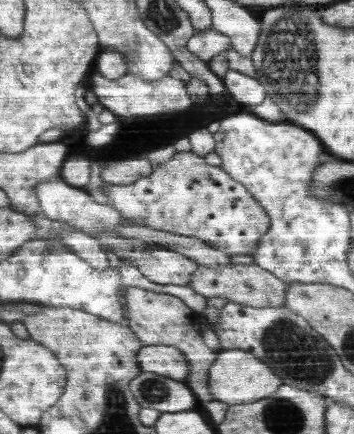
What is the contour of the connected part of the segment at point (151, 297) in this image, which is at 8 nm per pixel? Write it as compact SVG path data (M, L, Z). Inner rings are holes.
M144 288L126 289L126 297L123 299L126 308L125 324L131 332L142 342L143 346L163 345L173 347L183 353L188 360L188 386L201 402L214 400L212 392L208 390L209 371L212 363L218 358L218 354L204 345L202 338L202 317L188 307L180 298L169 294L160 294Z

